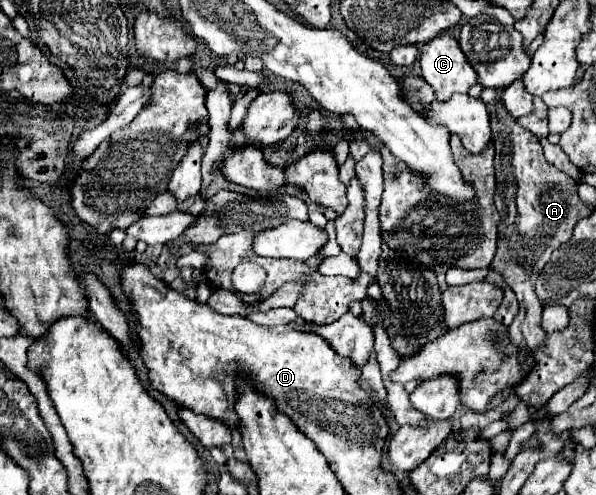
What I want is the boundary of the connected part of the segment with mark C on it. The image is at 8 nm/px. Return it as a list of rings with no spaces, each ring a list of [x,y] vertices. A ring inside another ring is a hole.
[[[440,33],[420,49],[422,77],[434,89],[440,101],[450,99],[454,93],[468,93],[476,83],[476,71],[466,61],[458,41]]]

